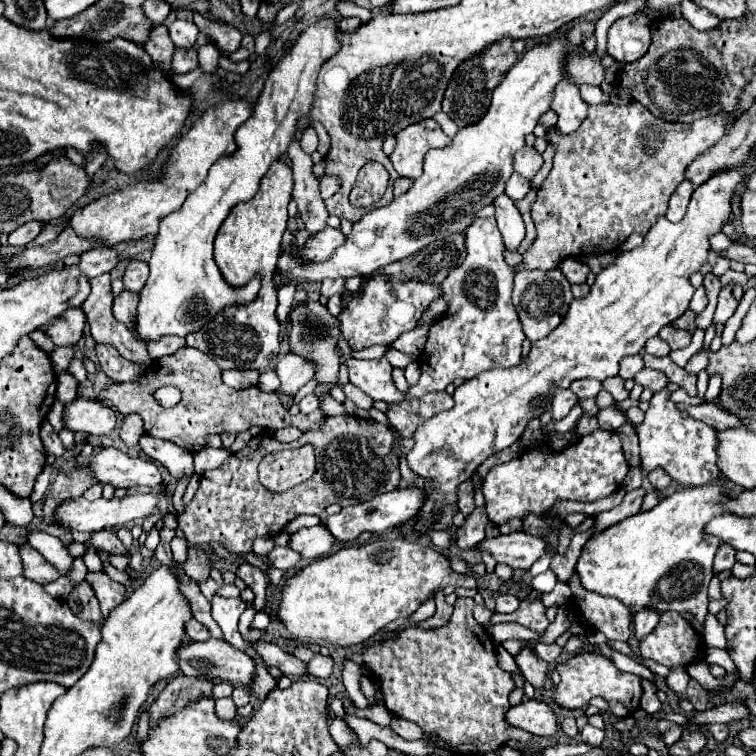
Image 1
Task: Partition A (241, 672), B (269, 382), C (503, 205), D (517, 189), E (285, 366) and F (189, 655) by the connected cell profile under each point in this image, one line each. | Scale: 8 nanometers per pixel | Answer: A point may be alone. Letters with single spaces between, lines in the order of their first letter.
A F
B
C
D
E

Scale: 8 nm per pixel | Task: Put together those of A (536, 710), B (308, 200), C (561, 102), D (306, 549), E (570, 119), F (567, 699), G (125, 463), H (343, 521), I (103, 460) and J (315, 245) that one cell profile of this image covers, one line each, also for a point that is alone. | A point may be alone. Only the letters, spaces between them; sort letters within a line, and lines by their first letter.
A
B
C E
D
F
G I
H
J

